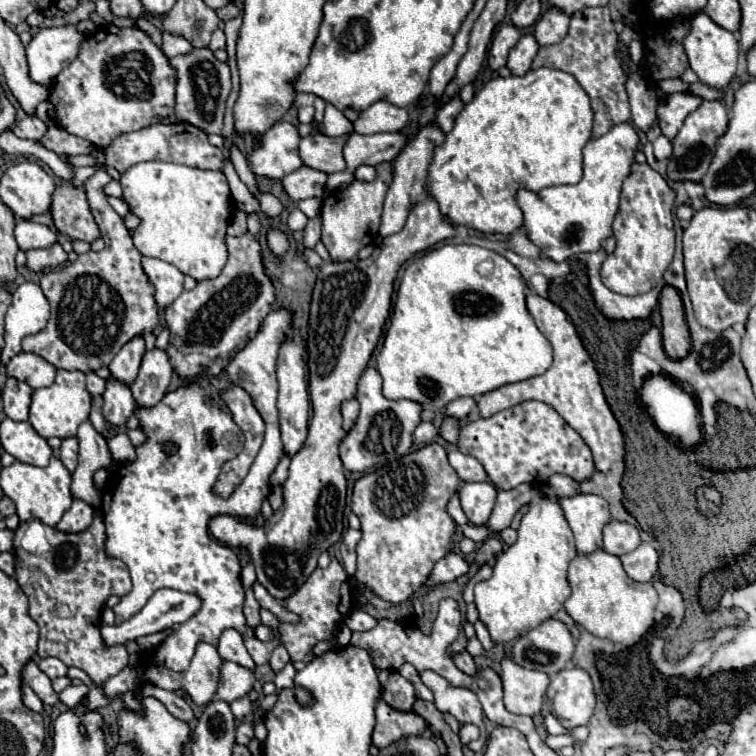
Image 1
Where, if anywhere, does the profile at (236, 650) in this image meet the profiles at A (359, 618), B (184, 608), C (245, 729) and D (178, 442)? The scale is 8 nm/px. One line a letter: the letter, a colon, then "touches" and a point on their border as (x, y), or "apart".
A: apart
B: apart
C: apart
D: touches (229, 628)

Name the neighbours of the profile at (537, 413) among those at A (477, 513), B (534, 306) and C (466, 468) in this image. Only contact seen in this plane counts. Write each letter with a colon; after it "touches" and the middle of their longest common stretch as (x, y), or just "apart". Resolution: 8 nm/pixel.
A: touches (493, 484)
B: touches (558, 414)
C: touches (474, 458)

